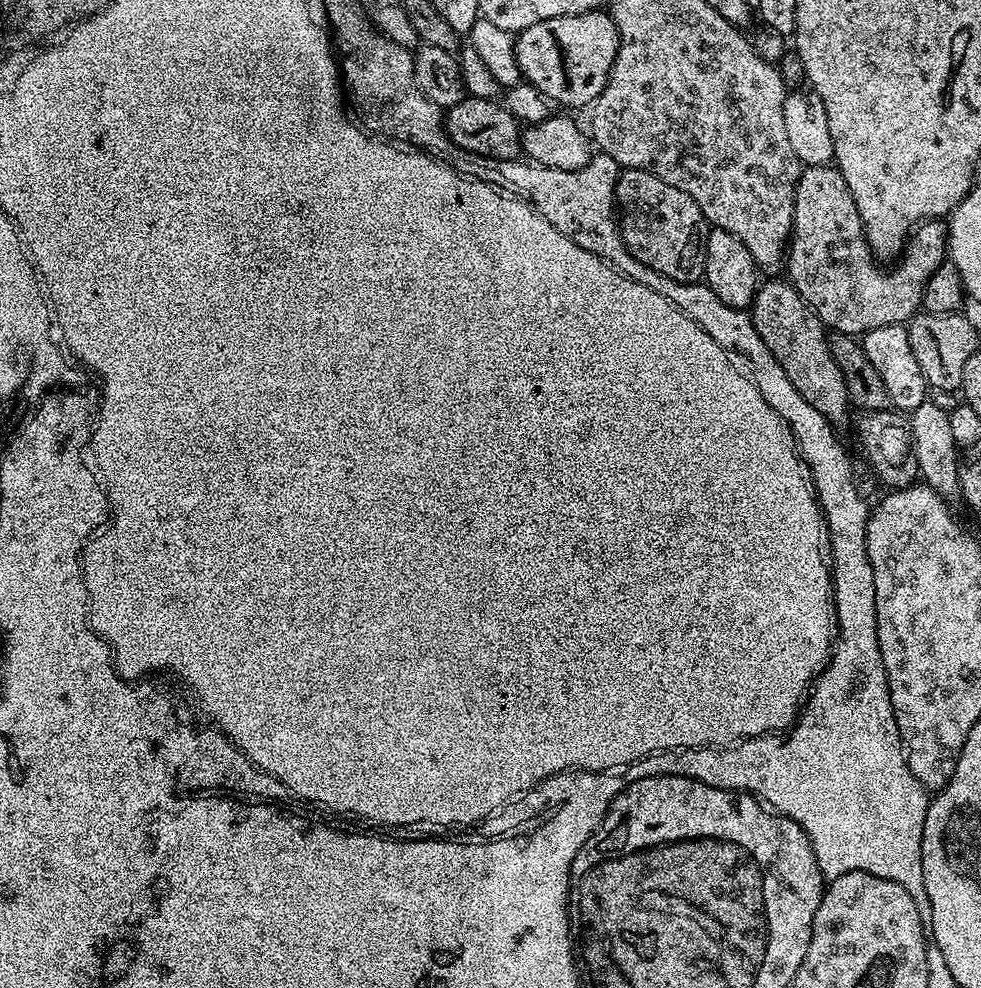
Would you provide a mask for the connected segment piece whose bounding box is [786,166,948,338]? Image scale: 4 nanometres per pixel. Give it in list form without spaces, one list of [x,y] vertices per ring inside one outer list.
[[[835,166],[823,167],[805,167],[800,174],[800,181],[796,187],[796,201],[794,202],[794,222],[792,223],[792,234],[790,243],[786,249],[786,276],[793,288],[798,290],[798,294],[804,299],[812,308],[813,314],[824,323],[825,329],[831,330],[833,333],[842,336],[855,336],[857,338],[863,337],[865,332],[874,330],[878,326],[890,326],[891,324],[907,325],[912,317],[921,311],[924,303],[924,287],[930,278],[930,274],[934,274],[934,270],[938,270],[938,266],[942,266],[946,262],[948,256],[948,226],[943,219],[926,220],[919,224],[914,229],[911,236],[908,238],[908,243],[904,245],[903,252],[900,253],[894,266],[887,272],[887,267],[881,266],[874,259],[868,239],[864,233],[864,227],[860,221],[858,214],[858,206],[854,206],[854,194],[850,194],[850,190],[846,186],[846,178],[840,172],[840,169]]]

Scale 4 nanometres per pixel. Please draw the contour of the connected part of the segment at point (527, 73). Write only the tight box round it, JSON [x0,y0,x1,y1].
[514,10,619,110]

